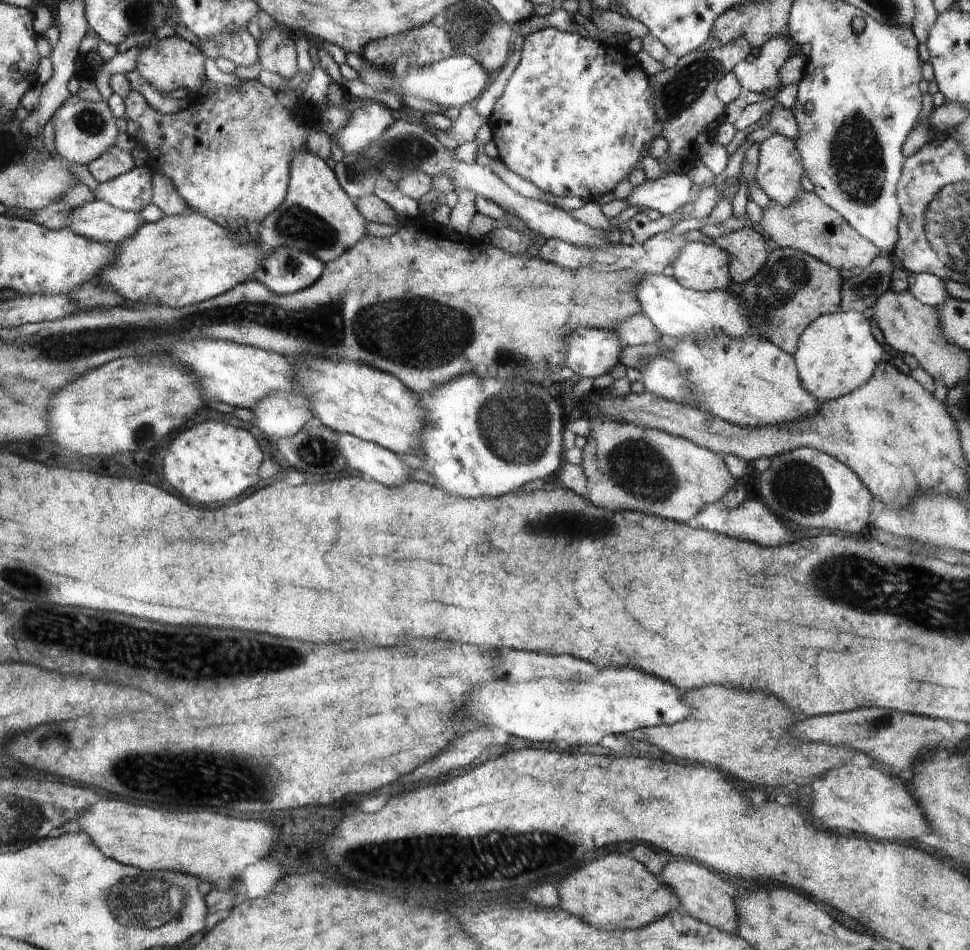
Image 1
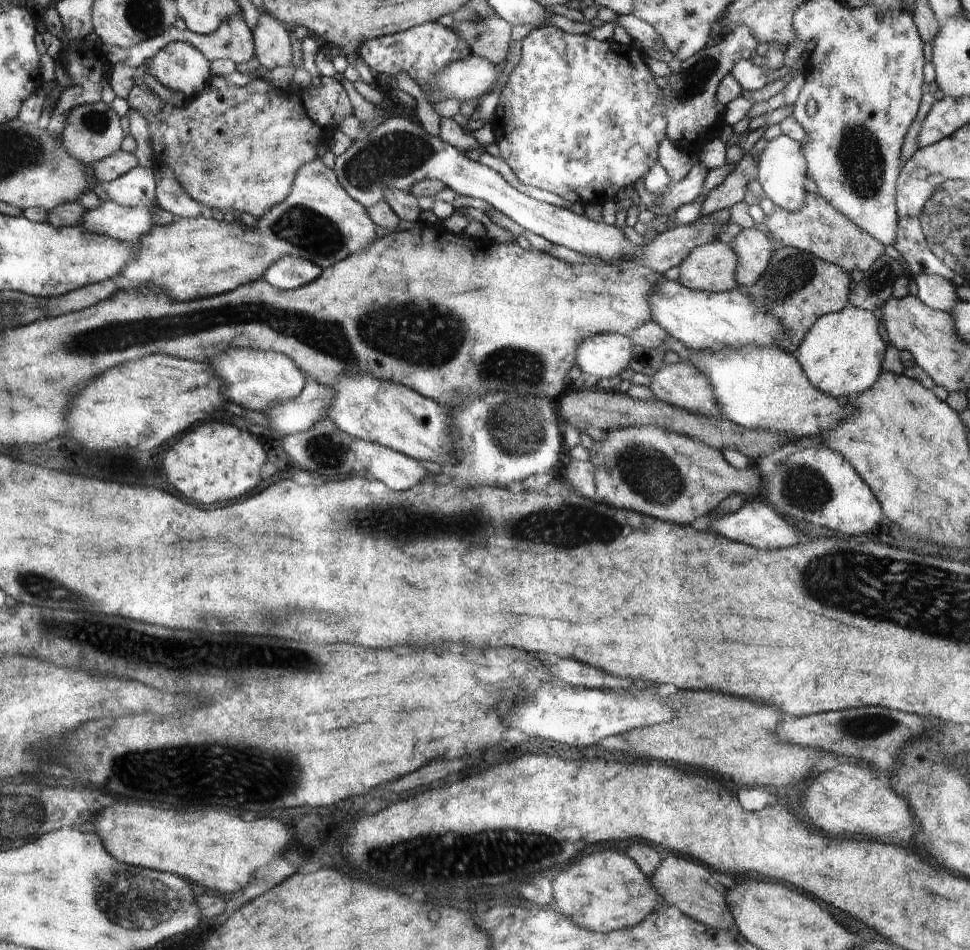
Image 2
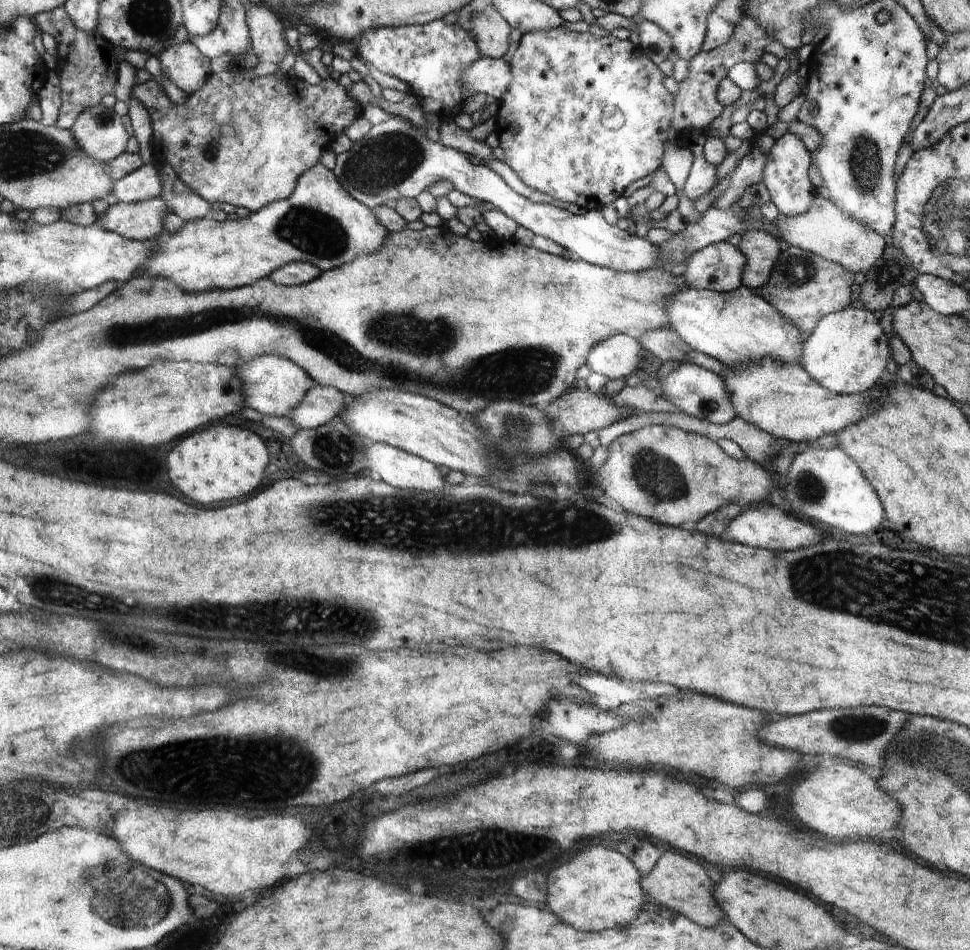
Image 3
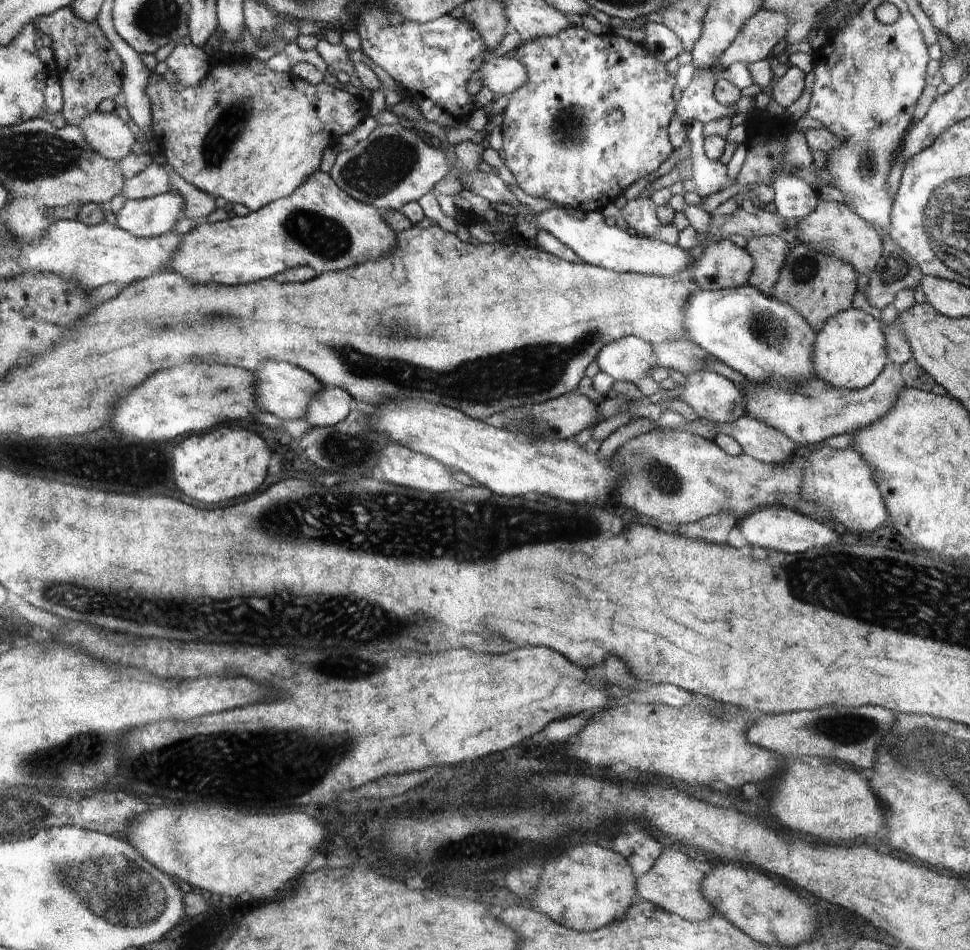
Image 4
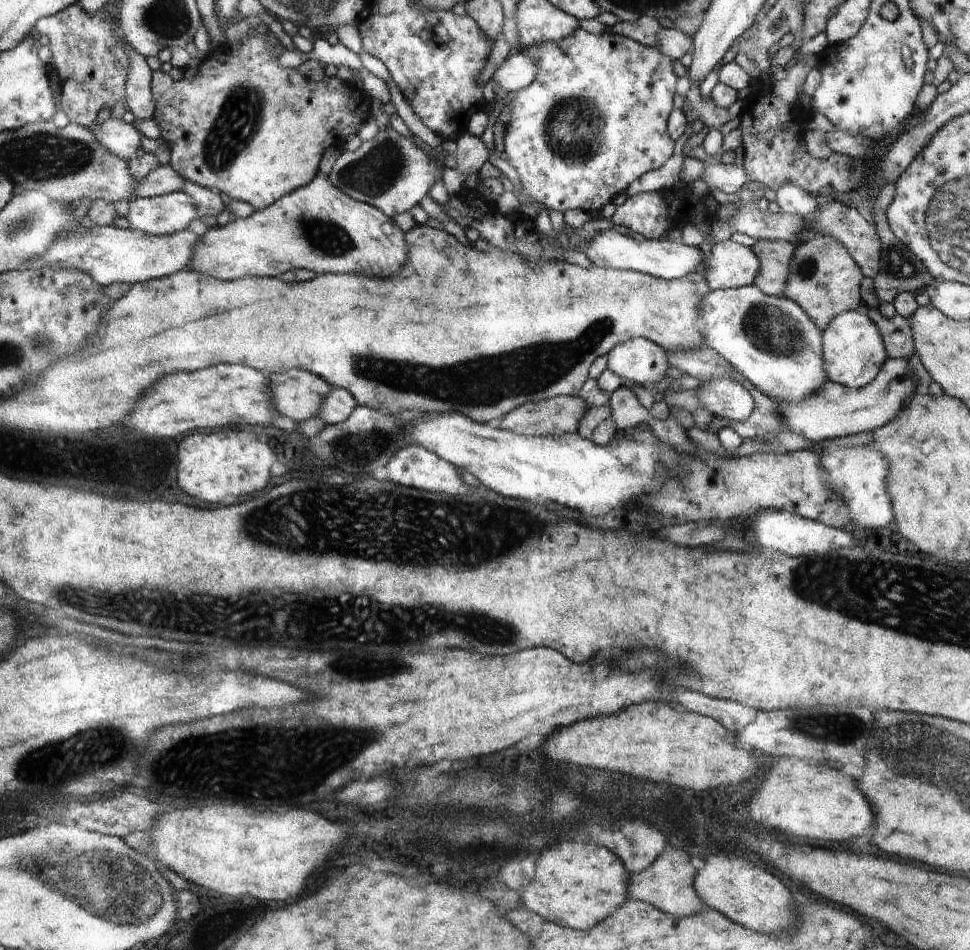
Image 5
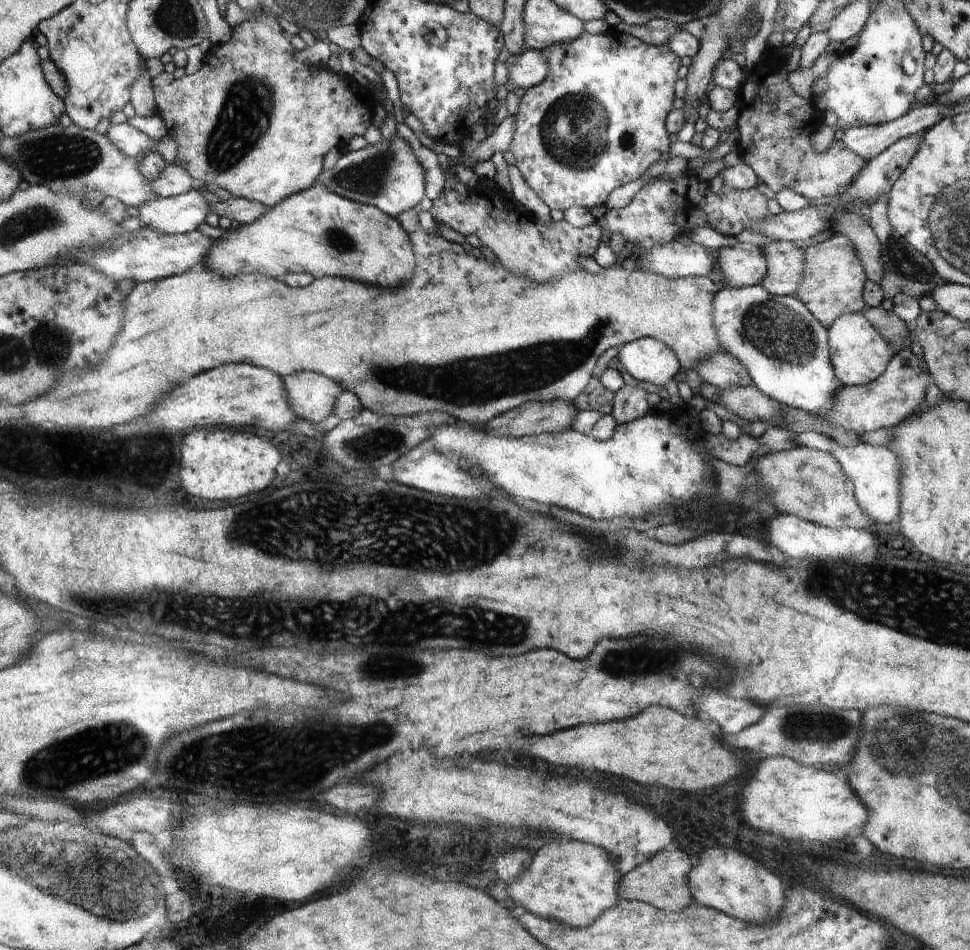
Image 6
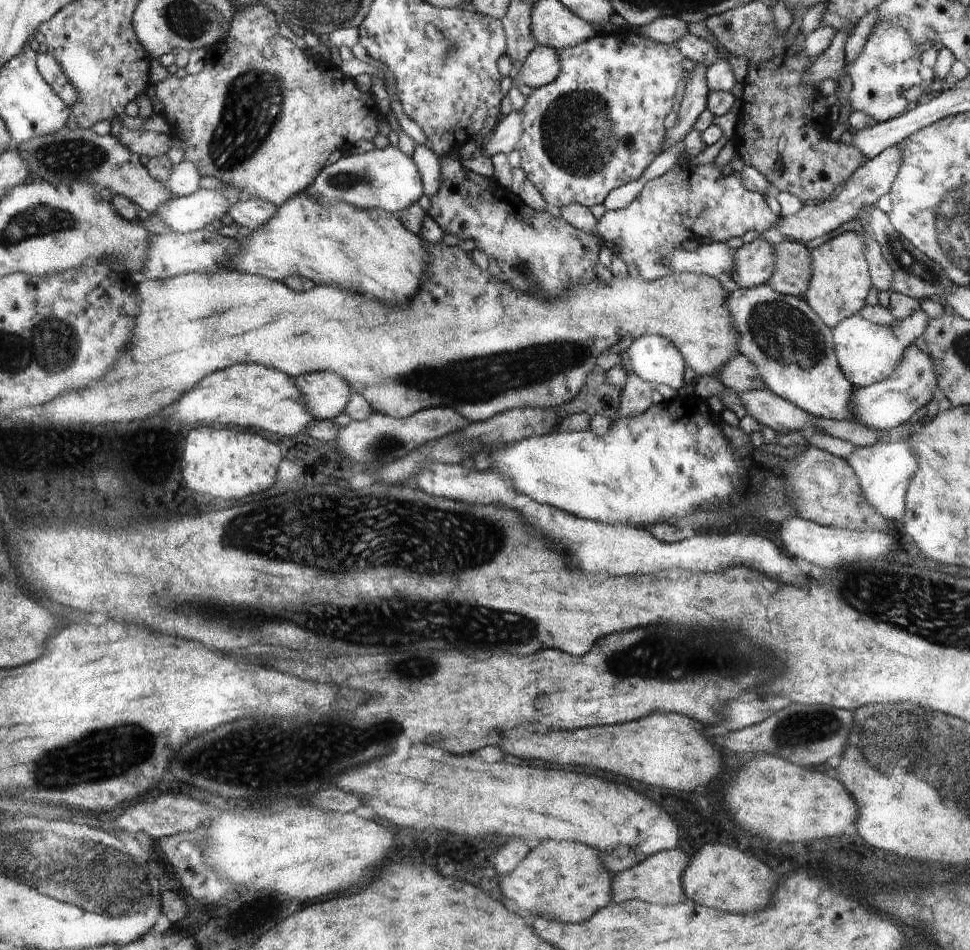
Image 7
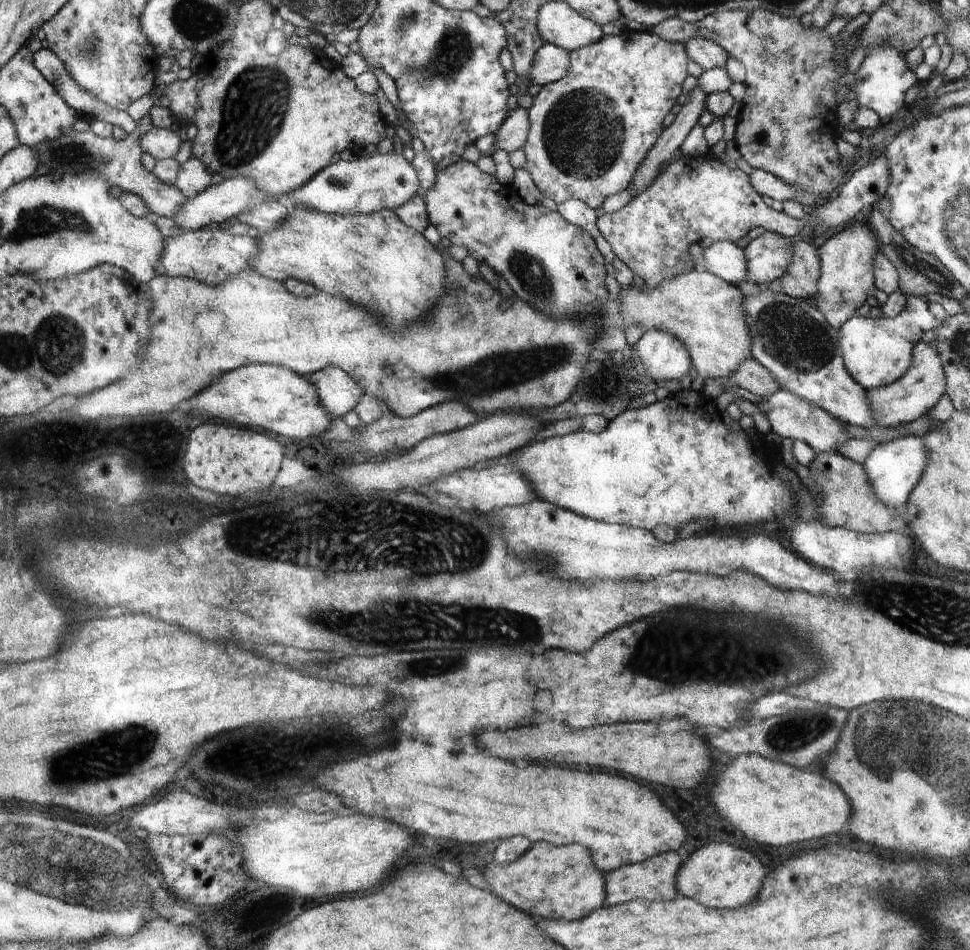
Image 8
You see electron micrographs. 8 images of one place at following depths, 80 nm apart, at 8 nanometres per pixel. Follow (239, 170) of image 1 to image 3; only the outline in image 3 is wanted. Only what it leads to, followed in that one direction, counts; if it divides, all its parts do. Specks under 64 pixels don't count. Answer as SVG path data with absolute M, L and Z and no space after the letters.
M235 67L214 73L214 76L210 77L200 90L189 95L189 99L183 104L172 102L160 85L160 79L157 76L132 88L132 95L138 100L141 100L142 104L150 113L153 128L153 146L160 148L160 154L164 156L164 160L172 166L178 178L180 178L189 189L192 189L194 193L198 193L210 204L213 202L227 202L237 208L247 208L251 213L255 213L260 209L264 209L265 206L271 202L292 196L296 190L296 186L298 186L299 179L302 178L308 170L312 169L314 165L318 164L320 154L322 154L322 146L328 146L328 144L332 142L332 138L334 138L338 132L345 132L345 130L353 124L354 120L360 118L362 106L350 95L349 91L340 87L340 84L336 81L336 77L335 80L322 79L318 84L311 85L296 76L288 78L286 81L275 74L247 77L245 75L246 70L252 69L240 69L239 67Z

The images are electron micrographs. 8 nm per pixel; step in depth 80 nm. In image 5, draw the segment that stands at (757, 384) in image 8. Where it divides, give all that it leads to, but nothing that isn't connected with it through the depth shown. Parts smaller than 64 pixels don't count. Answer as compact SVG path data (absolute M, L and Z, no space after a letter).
M703 345L688 350L678 350L676 353L666 351L666 358L670 366L682 370L685 375L694 377L698 381L729 378L735 371L722 356L718 356L712 348Z

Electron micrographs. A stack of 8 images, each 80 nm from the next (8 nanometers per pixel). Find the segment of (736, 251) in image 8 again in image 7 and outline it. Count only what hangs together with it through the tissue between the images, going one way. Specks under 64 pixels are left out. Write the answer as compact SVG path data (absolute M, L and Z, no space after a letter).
M700 241L692 251L678 249L669 255L669 267L674 273L696 273L718 277L735 272L735 249L721 242Z

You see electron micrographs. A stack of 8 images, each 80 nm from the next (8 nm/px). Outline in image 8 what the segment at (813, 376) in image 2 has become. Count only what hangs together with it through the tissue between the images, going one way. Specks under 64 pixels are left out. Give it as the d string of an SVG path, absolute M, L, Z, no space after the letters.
M908 295L905 309L897 317L888 318L882 315L878 318L866 318L855 314L839 328L840 348L846 370L860 386L863 386L867 391L885 387L901 379L903 374L906 374L912 362L913 346L921 341L922 336L928 330L937 328L940 324L940 321L930 313L928 305L929 303L924 297Z

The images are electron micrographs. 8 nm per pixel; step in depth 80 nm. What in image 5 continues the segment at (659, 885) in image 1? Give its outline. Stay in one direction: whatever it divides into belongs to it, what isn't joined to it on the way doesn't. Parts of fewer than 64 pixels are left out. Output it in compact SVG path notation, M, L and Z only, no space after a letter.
M572 840L542 850L534 878L524 888L524 906L550 918L550 922L562 922L562 926L570 926L574 930L588 930L626 900L626 884L628 874L610 850Z

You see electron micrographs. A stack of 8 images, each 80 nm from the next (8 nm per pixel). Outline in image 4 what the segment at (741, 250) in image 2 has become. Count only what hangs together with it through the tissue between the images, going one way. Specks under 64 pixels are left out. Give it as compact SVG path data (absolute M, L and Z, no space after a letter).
M770 235L749 238L744 249L749 251L756 263L749 276L749 285L769 294L777 284L777 276L790 250L786 237Z

